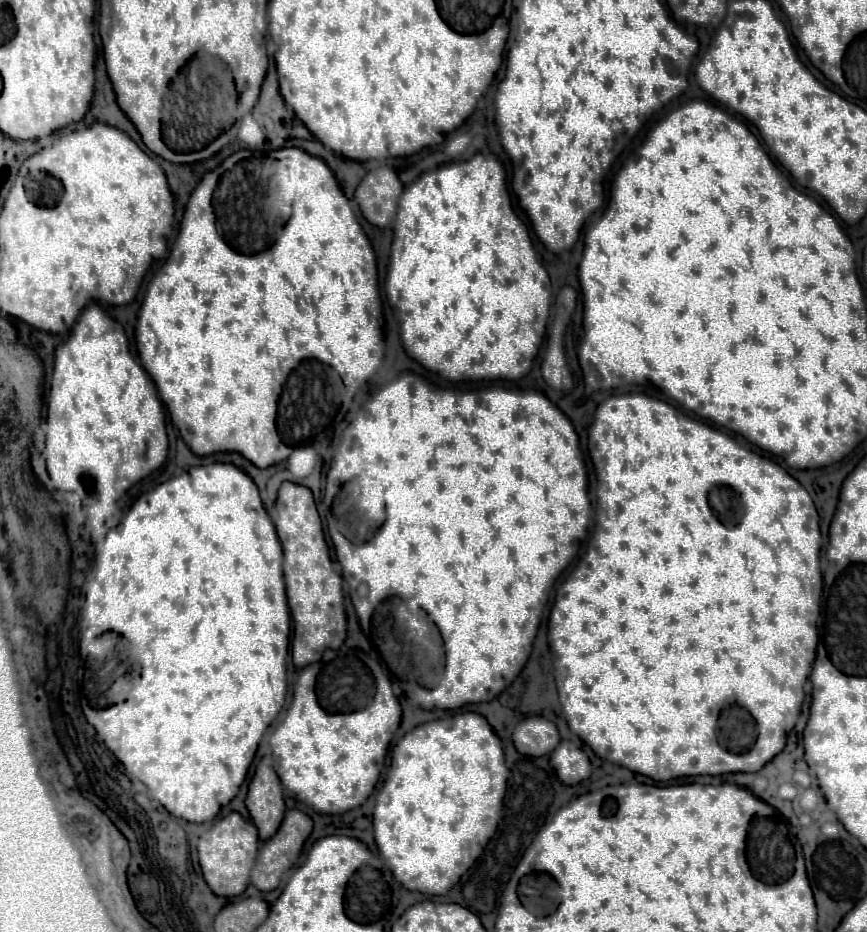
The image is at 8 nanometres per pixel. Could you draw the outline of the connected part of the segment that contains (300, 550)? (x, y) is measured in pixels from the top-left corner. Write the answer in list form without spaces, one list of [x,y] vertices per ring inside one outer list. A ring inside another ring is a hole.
[[[284,482],[279,489],[277,501],[275,501],[275,529],[283,547],[283,575],[285,575],[285,587],[287,587],[287,603],[291,609],[293,619],[293,665],[305,667],[311,661],[319,661],[325,649],[339,649],[347,635],[347,621],[345,621],[345,609],[343,609],[343,589],[341,589],[341,577],[331,569],[329,549],[323,537],[323,527],[319,513],[313,503],[313,495],[307,487],[295,485],[292,482]]]

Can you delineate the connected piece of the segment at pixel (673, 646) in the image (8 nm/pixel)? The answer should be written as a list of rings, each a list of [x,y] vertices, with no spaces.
[[[628,393],[609,397],[597,406],[595,411],[595,421],[589,429],[589,441],[587,441],[587,449],[584,450],[584,460],[589,472],[591,500],[595,504],[595,533],[593,533],[593,547],[585,553],[578,563],[577,567],[571,571],[571,575],[563,585],[557,585],[550,593],[550,601],[552,596],[554,600],[548,603],[543,612],[547,630],[547,643],[553,655],[553,668],[556,677],[557,691],[559,691],[559,703],[563,707],[565,719],[569,729],[579,735],[581,741],[585,741],[591,751],[615,765],[621,765],[633,773],[651,777],[653,781],[669,781],[675,777],[689,777],[689,775],[725,775],[725,773],[753,773],[759,771],[765,763],[769,763],[775,755],[779,755],[785,749],[787,737],[794,728],[797,717],[800,713],[803,699],[805,699],[805,691],[803,685],[809,677],[813,662],[816,658],[817,649],[817,617],[819,617],[819,601],[821,601],[821,589],[823,589],[823,581],[821,581],[820,556],[821,552],[825,552],[829,543],[828,531],[823,533],[820,530],[820,516],[815,511],[815,505],[809,497],[809,493],[777,463],[773,463],[771,459],[761,457],[759,453],[753,453],[749,449],[745,449],[743,445],[739,445],[735,439],[731,439],[727,433],[721,433],[717,429],[711,429],[711,426],[695,421],[691,417],[685,417],[681,413],[677,413],[675,407],[671,407],[669,403],[661,401],[655,397],[650,397],[642,393]]]

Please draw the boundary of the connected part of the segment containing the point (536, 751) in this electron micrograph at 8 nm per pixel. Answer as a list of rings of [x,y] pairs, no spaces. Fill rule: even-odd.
[[[543,717],[525,719],[513,731],[513,745],[521,755],[543,757],[549,755],[557,747],[557,743],[557,727]]]

